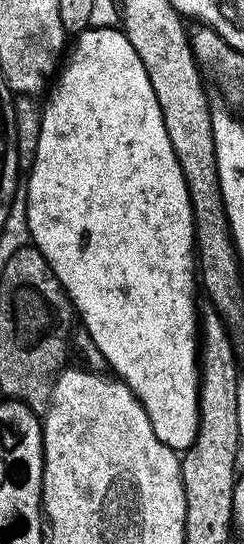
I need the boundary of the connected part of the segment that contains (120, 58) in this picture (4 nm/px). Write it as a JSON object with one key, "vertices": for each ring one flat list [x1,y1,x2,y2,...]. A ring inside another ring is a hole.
{"vertices":[[120,28,111,30,85,29,76,35,77,43,68,51,69,63,60,67,52,87,53,95,49,103,44,103,41,111,41,131,39,132,39,152,35,152,35,164,27,171,27,224,30,225,32,245,47,260,53,275,65,290,73,304,76,317,83,325,84,333,95,340,99,352,103,352,108,369,131,388,131,392,143,404,155,428,155,436,167,444,167,448,184,452,195,444,199,429,199,392,201,375,199,373,199,263,195,257,193,240,193,213,187,184,183,180,183,168,171,148,171,136,167,136,167,124,163,124,163,112,159,112,159,100,155,100,155,88,147,80,147,68,139,60,139,52,131,48,125,31]]}

